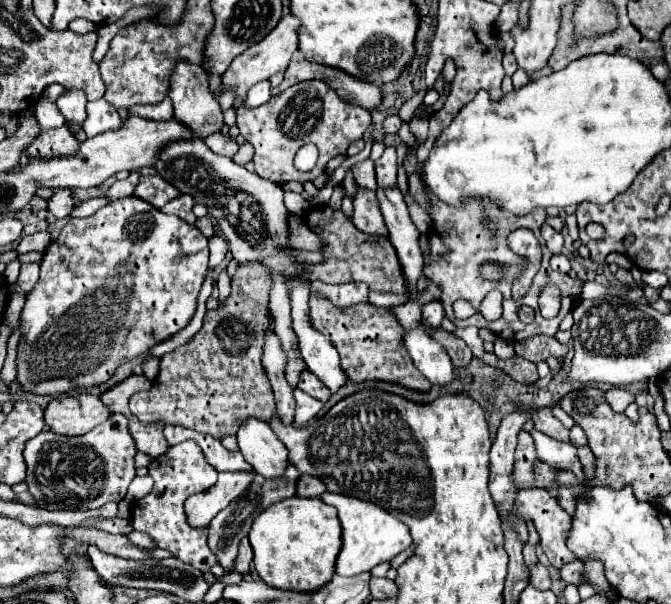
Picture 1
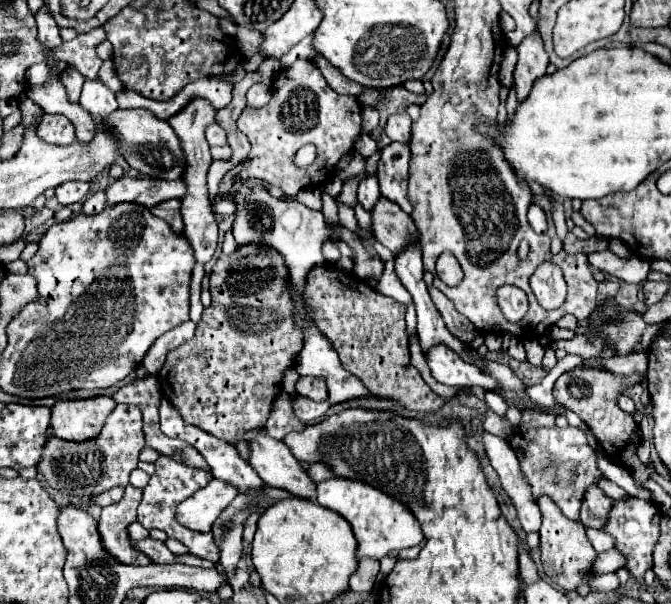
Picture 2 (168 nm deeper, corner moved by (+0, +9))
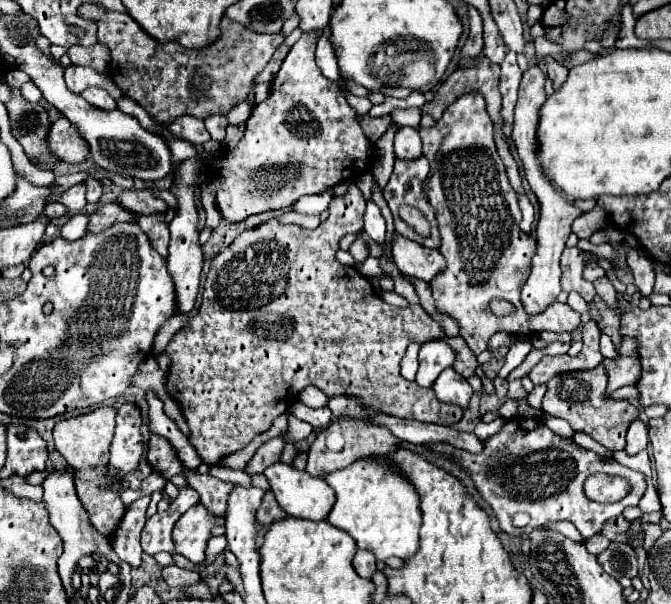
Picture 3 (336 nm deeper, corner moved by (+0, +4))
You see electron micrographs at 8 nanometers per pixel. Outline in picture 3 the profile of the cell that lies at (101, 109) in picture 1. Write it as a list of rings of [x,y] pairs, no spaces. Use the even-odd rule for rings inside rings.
[[[89,87],[81,93],[83,99],[87,99],[91,105],[99,107],[99,109],[105,109],[105,111],[113,111],[117,107],[117,103],[113,101],[113,97],[105,91],[105,89],[99,89],[99,87]]]

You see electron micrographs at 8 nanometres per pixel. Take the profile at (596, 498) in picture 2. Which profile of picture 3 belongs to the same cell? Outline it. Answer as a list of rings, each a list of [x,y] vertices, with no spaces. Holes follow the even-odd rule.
[[[619,515],[615,517],[615,521],[607,521],[607,525],[601,531],[609,541],[617,541],[617,543],[629,543],[629,521]]]

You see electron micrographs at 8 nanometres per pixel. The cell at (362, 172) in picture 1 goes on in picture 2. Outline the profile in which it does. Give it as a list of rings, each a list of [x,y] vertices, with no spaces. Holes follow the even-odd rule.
[[[365,176],[361,182],[359,182],[359,188],[357,188],[357,198],[359,202],[363,204],[365,210],[371,210],[371,206],[379,200],[379,184],[377,184],[377,178],[375,176]]]

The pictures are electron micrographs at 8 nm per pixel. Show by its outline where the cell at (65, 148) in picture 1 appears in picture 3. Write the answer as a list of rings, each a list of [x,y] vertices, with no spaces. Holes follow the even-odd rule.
[[[65,117],[57,119],[51,125],[49,145],[53,147],[53,153],[59,159],[63,159],[71,165],[79,165],[85,159],[89,159],[89,145],[85,143],[85,139],[77,131],[77,127],[73,127],[73,123],[69,123]]]

